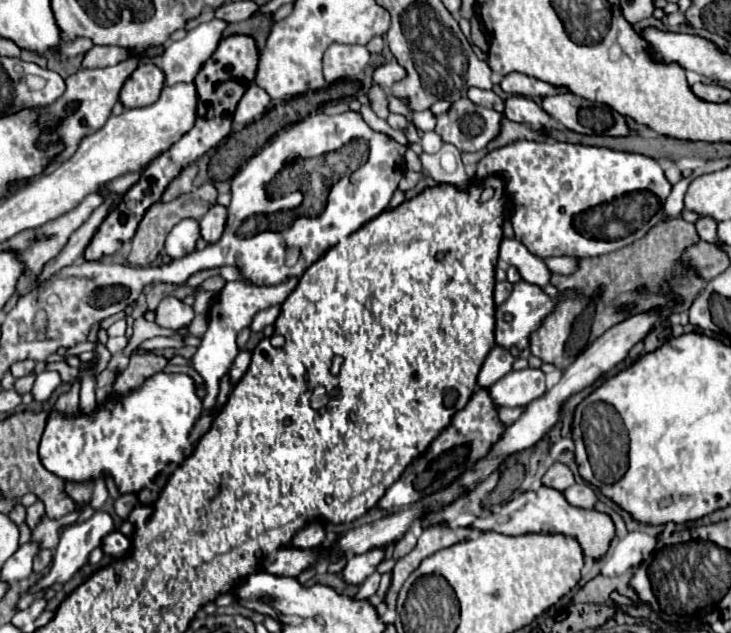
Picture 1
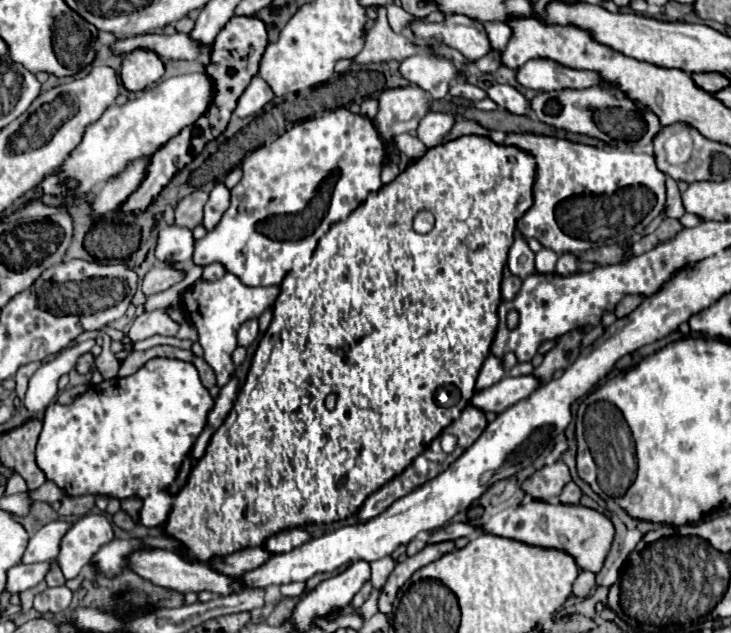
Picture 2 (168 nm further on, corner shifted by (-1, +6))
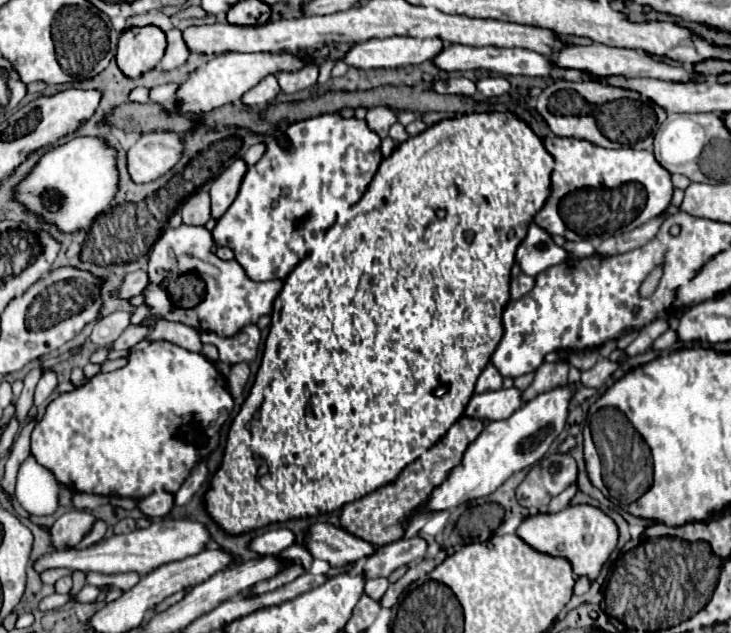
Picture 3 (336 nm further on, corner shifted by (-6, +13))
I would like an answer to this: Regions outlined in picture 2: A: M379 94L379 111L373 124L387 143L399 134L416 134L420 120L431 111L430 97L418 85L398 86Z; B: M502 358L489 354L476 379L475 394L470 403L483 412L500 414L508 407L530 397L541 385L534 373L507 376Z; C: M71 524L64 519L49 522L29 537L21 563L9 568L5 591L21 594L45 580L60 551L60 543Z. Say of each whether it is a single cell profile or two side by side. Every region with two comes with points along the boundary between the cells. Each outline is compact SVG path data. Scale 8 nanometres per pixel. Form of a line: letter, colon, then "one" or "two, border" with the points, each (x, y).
A: one
B: two, border (506, 375), (490, 386), (475, 391)
C: two, border (51, 562), (48, 560), (35, 563), (20, 563)

